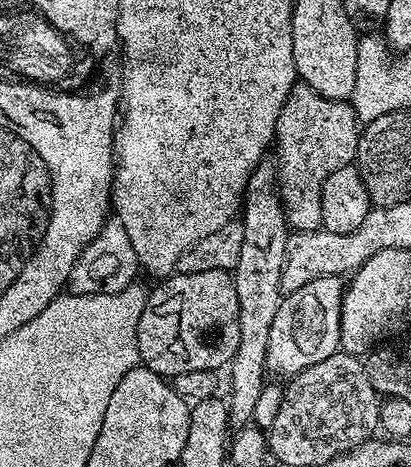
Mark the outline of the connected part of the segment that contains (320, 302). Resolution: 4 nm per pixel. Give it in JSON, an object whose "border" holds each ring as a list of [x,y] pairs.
{"border":[[[341,277],[315,279],[299,291],[282,296],[279,311],[275,311],[275,320],[271,322],[271,336],[267,339],[265,368],[270,374],[278,373],[283,379],[289,379],[304,368],[312,367],[338,352],[342,296]]]}

